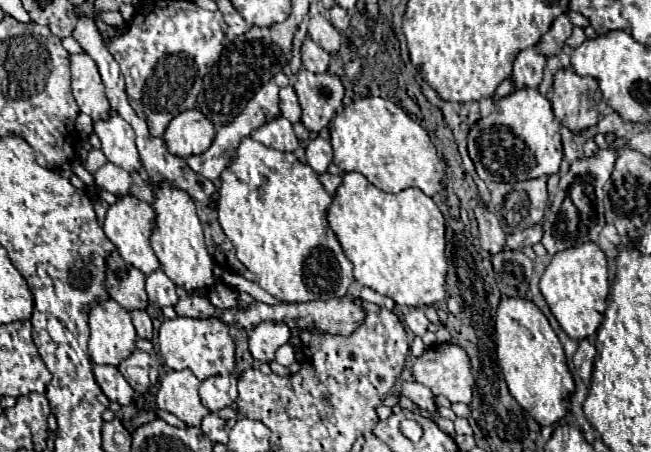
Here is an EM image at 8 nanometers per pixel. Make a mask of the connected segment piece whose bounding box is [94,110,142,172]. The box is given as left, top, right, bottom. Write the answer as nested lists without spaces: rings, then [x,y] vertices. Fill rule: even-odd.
[[[110,110],[108,120],[94,122],[94,132],[102,142],[102,152],[108,162],[132,172],[140,170],[140,156],[136,150],[136,136],[132,126],[114,110]]]

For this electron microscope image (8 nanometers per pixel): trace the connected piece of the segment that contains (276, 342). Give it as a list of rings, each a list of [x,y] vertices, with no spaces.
[[[260,322],[250,330],[250,352],[260,362],[272,362],[276,348],[290,340],[290,328],[284,322]]]

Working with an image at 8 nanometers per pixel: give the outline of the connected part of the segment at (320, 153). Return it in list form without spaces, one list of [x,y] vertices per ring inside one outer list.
[[[314,138],[306,146],[306,160],[316,174],[324,174],[332,162],[332,146],[324,138]]]

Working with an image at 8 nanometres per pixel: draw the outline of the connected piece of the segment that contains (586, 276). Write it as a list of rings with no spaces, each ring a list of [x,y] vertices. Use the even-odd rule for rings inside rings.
[[[594,242],[556,252],[540,278],[540,292],[548,302],[554,318],[572,340],[580,342],[594,336],[596,330],[602,326],[606,298],[610,292],[608,262],[604,252]]]

